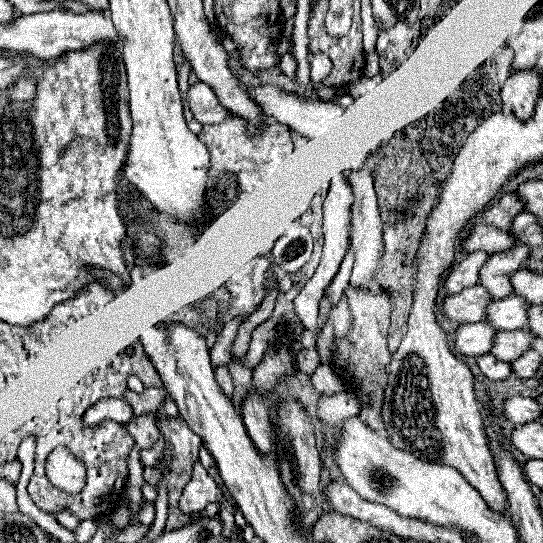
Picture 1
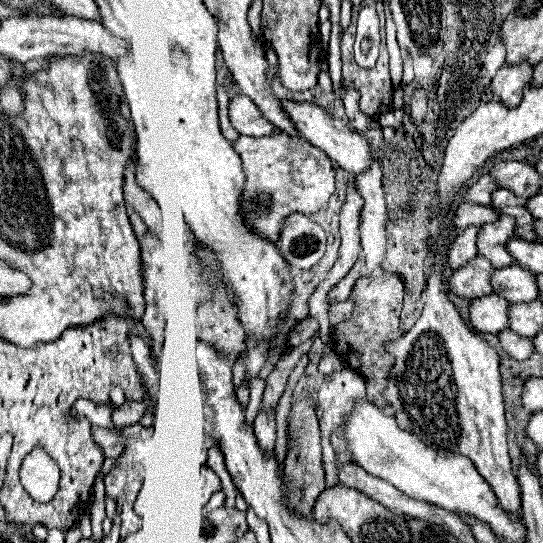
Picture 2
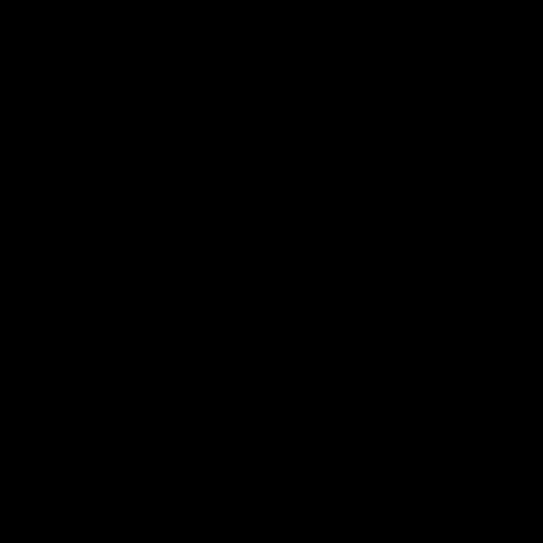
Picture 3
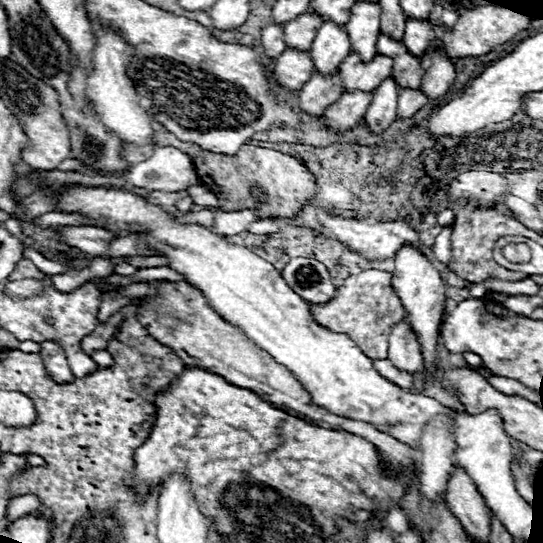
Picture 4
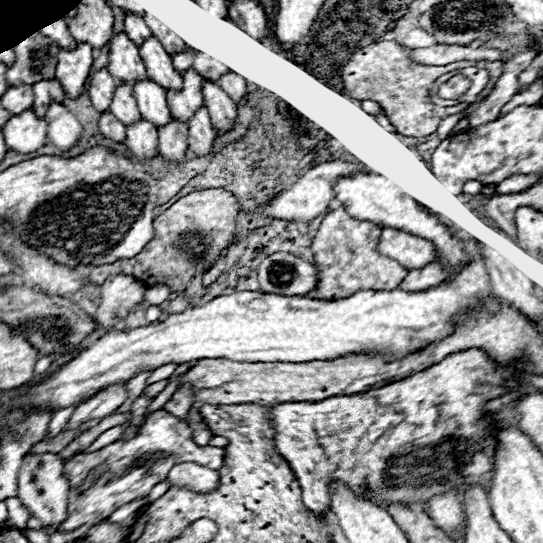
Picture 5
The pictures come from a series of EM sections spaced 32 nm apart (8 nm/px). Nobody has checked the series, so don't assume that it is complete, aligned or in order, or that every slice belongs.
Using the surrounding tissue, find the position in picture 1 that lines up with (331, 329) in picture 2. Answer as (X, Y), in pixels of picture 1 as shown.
(322, 339)

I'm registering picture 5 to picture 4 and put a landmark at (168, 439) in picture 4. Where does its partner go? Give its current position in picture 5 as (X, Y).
(314, 475)

